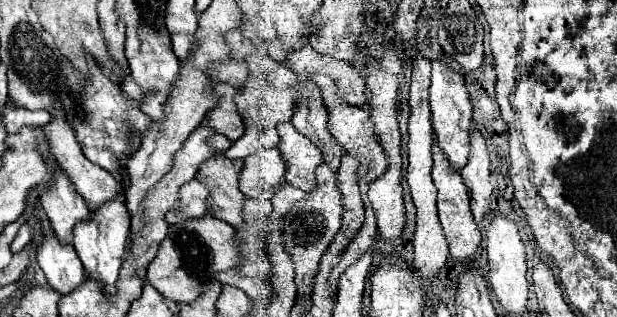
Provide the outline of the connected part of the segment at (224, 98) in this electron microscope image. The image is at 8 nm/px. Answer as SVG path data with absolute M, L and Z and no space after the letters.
M218 83L214 91L218 95L218 105L206 113L210 115L210 127L214 127L214 131L228 137L230 141L236 141L244 133L244 121L238 115L238 107L234 103L238 91L226 83Z

